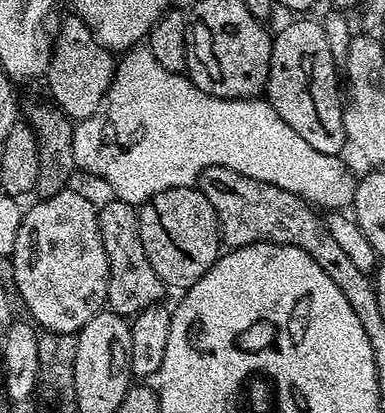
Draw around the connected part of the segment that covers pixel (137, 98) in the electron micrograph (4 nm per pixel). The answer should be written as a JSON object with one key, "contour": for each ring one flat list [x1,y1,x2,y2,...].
{"contour":[[135,46,129,49,117,61,114,77,110,83,110,89,106,91,106,98,102,101,102,107,99,108,97,114,94,116,89,116,87,120,79,120,74,124,74,162,81,171,83,168,84,171,91,172,92,175,106,180,107,186,114,191,111,193,117,199,135,206,141,206,149,202,156,194,160,194,169,188,188,188,197,185,198,178,204,169,211,168,212,166,231,168,240,174,251,176,265,184,280,186,284,190,294,192,298,196,301,196,307,204,317,206,322,210,346,210,354,202,356,176,353,176,346,169,346,164,342,161,342,158,329,156,328,154,320,154,320,150,312,150,312,146,308,146,308,142,304,142,304,138,300,138,300,134,296,134,296,130,292,130,292,126,288,126,288,122,284,122,284,118,280,118,280,114,276,114,276,110,272,107,269,100,265,98,225,100,219,96,209,96,207,92,197,88,185,75,164,70,164,66,160,66,160,62,156,62,156,58,150,52,149,47,146,46]]}

